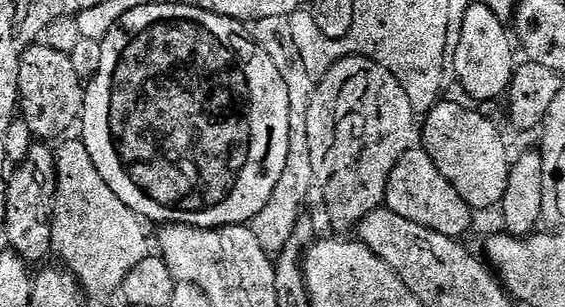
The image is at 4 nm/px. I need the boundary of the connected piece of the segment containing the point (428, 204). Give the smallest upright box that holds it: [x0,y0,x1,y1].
[385,150,475,239]

